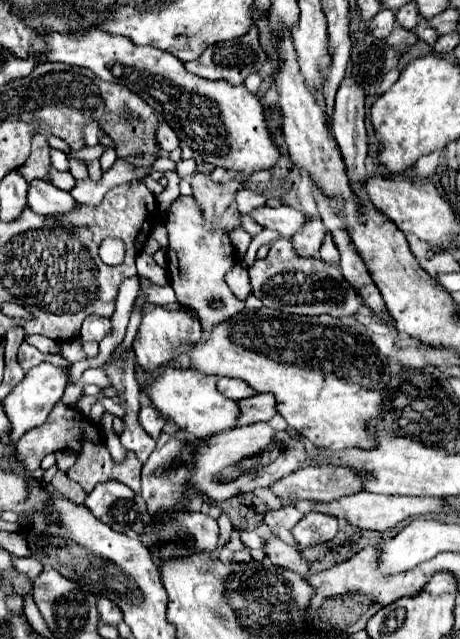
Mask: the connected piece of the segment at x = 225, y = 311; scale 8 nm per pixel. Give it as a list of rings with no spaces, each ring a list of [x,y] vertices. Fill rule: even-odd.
[[[180,196],[170,206],[164,226],[168,230],[168,258],[178,260],[178,272],[174,272],[174,266],[170,266],[172,272],[168,272],[170,286],[174,288],[178,302],[184,308],[196,312],[200,324],[202,324],[202,330],[210,332],[216,324],[230,320],[232,316],[236,316],[236,312],[242,312],[244,302],[240,302],[224,282],[224,274],[236,262],[236,250],[228,238],[228,230],[240,226],[236,206],[230,206],[224,212],[218,230],[206,232],[204,230],[204,218],[202,218],[202,212],[200,212],[196,200],[192,196]],[[210,298],[218,298],[222,302],[222,306],[210,308],[210,304],[208,304]]]

